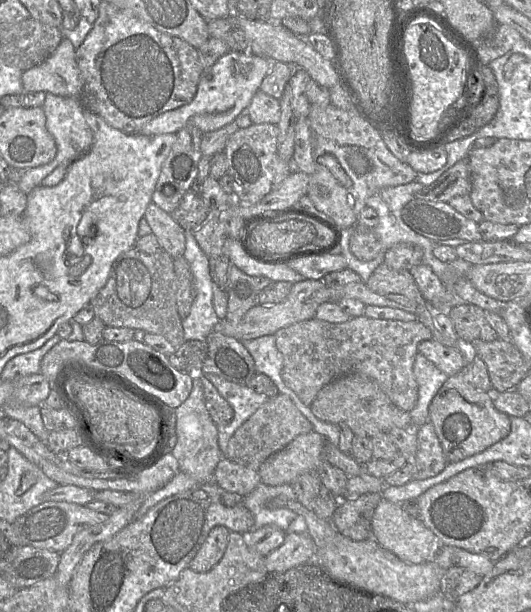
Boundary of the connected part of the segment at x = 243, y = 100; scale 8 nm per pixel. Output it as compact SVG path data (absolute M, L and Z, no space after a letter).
M229 51L221 56L209 69L204 71L200 78L197 92L190 103L158 115L144 124L138 134L146 136L166 133L176 134L179 130L186 126L197 127L203 134L205 134L228 125L249 106L253 96L259 90L263 79L271 69L271 62L278 61L270 61L264 57L253 55L249 51Z

